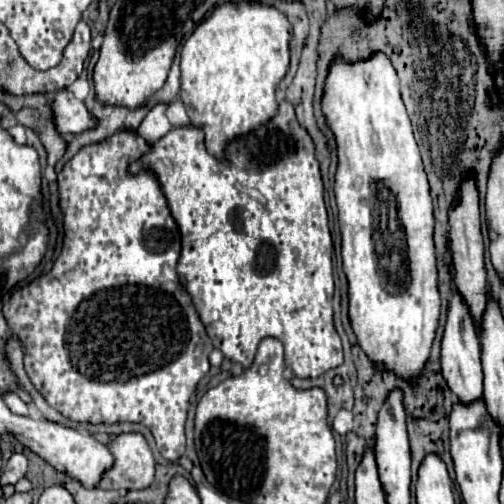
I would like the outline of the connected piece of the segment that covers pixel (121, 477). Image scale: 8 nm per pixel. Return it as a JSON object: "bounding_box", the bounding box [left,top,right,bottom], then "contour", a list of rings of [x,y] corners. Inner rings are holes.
{"bounding_box":[100,432,154,490],"contour":[[[126,432],[112,436],[108,448],[114,456],[112,468],[100,478],[100,488],[140,490],[154,480],[154,456],[140,432]]]}

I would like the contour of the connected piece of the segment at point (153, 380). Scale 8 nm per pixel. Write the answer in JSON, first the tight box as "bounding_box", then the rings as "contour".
{"bounding_box":[4,132,214,462],"contour":[[[120,132],[118,136],[112,136],[110,140],[104,140],[102,144],[92,144],[90,148],[82,148],[58,174],[58,192],[60,192],[60,208],[64,212],[64,248],[58,260],[54,262],[54,268],[30,282],[28,286],[14,290],[8,302],[4,304],[4,318],[12,332],[20,338],[24,344],[24,368],[36,386],[36,390],[46,398],[46,402],[62,412],[66,418],[76,420],[76,422],[90,422],[90,424],[112,424],[112,422],[140,422],[148,426],[156,438],[156,446],[160,454],[176,462],[184,454],[184,422],[186,422],[186,412],[190,404],[190,396],[196,390],[196,384],[202,380],[202,376],[208,372],[210,362],[208,356],[214,350],[212,340],[208,338],[204,324],[198,318],[198,312],[194,310],[194,304],[188,296],[188,292],[182,288],[178,274],[176,274],[176,262],[180,256],[180,232],[170,216],[166,198],[160,190],[160,184],[154,174],[150,172],[140,172],[136,176],[128,174],[128,164],[130,160],[136,160],[146,152],[150,146],[146,140],[134,132]]]}

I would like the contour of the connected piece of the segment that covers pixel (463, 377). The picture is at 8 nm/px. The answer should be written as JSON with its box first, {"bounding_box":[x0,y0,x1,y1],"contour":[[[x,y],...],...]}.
{"bounding_box":[442,294,482,404],"contour":[[[458,294],[452,296],[448,306],[448,320],[444,328],[442,338],[442,374],[448,382],[450,390],[458,396],[460,404],[472,404],[482,398],[482,364],[480,364],[480,340],[478,332],[474,328],[474,322],[470,320],[466,304],[462,304],[462,298]]]}

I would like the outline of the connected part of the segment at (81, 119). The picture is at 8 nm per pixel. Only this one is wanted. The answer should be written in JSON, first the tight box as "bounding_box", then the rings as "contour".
{"bounding_box":[52,90,98,134],"contour":[[[60,90],[54,94],[52,112],[56,118],[56,130],[62,134],[80,134],[96,128],[98,124],[98,118],[92,116],[86,104],[82,100],[76,100],[70,90]]]}

